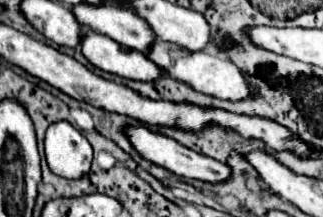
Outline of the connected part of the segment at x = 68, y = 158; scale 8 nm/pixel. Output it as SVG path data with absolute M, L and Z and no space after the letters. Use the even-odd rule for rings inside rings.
M69 121L49 125L45 135L45 157L49 169L65 179L83 177L93 159L93 149L87 137Z

